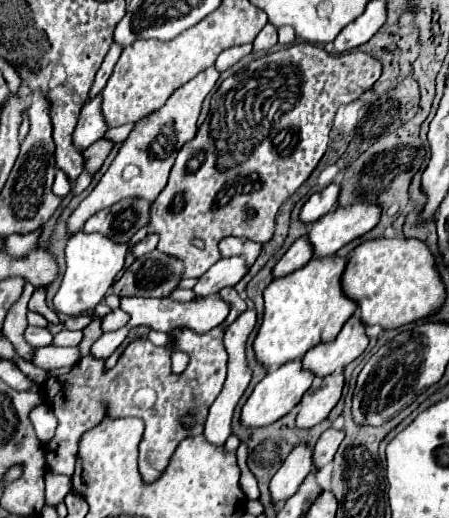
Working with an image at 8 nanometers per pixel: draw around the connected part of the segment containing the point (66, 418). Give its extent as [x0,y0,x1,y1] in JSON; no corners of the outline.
[45,287,247,483]

